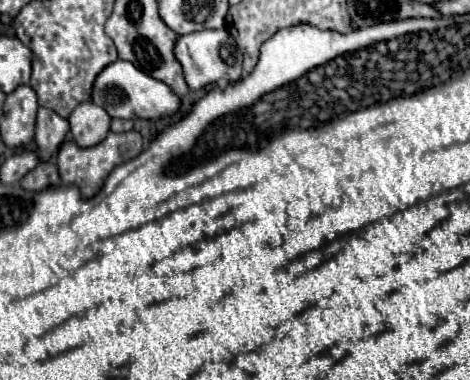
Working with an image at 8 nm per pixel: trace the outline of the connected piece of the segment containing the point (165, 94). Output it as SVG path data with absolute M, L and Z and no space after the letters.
M118 59L118 61L106 65L98 73L98 77L94 79L92 103L100 105L102 109L106 109L106 113L110 117L120 117L120 119L134 119L134 117L158 119L158 117L172 115L178 109L180 99L170 91L170 87L166 87L166 83L156 81L154 77L138 71L130 61Z

